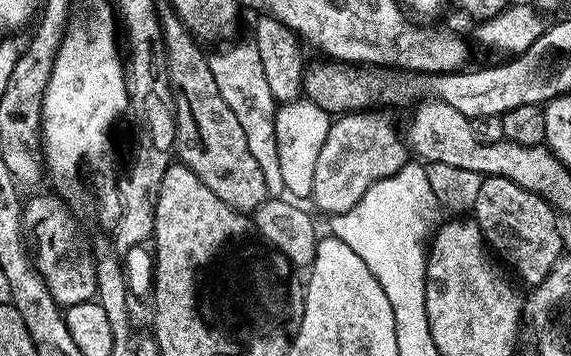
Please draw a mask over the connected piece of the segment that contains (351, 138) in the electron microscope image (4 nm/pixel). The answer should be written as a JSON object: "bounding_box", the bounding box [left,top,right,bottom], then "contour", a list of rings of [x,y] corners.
{"bounding_box":[310,113,408,217],"contour":[[[347,113],[330,124],[316,160],[310,199],[326,217],[343,215],[376,181],[392,177],[408,162],[403,136],[378,113]]]}

